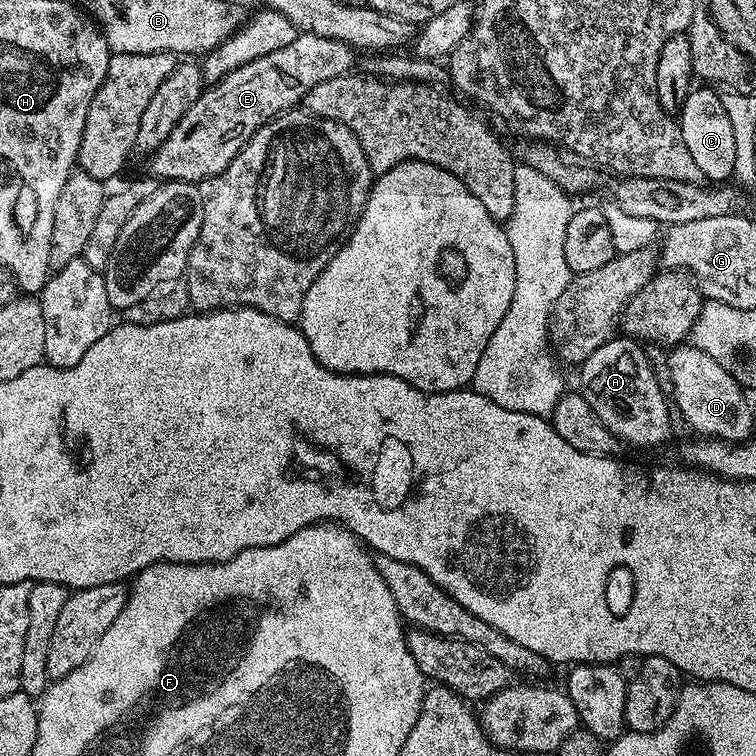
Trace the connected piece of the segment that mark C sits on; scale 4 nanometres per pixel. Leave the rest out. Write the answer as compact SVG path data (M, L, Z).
M700 86L691 89L689 95L678 111L678 123L682 130L683 142L697 163L703 179L711 183L725 183L733 175L735 161L734 130L731 129L730 118L727 117L723 97L710 86Z

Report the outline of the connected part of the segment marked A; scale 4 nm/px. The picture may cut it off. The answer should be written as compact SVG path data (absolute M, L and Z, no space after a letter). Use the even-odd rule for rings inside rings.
M613 338L606 341L586 362L579 365L580 372L579 391L590 402L594 414L602 418L602 422L618 439L625 445L637 444L640 448L652 448L655 444L660 444L664 439L672 436L670 426L669 397L664 395L664 391L658 386L658 378L654 378L654 370L646 358L643 347L631 338Z

